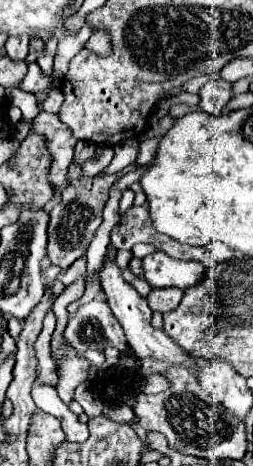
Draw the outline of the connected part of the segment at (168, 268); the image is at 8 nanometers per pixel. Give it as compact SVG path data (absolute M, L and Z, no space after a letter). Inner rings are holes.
M155 251L143 259L145 279L151 287L187 289L205 279L205 265L199 261L177 261L163 251Z

